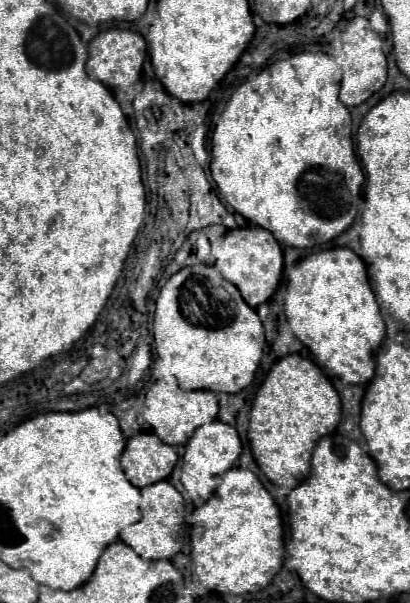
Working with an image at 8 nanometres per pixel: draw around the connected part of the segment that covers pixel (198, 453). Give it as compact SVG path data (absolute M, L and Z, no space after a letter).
M215 419L213 423L205 423L201 425L191 441L187 443L185 449L185 457L183 457L183 467L181 467L181 483L183 487L189 491L189 495L193 499L207 499L215 487L219 477L235 465L235 461L239 459L241 447L239 447L239 437L235 433L235 429L231 425L227 425L225 421Z

